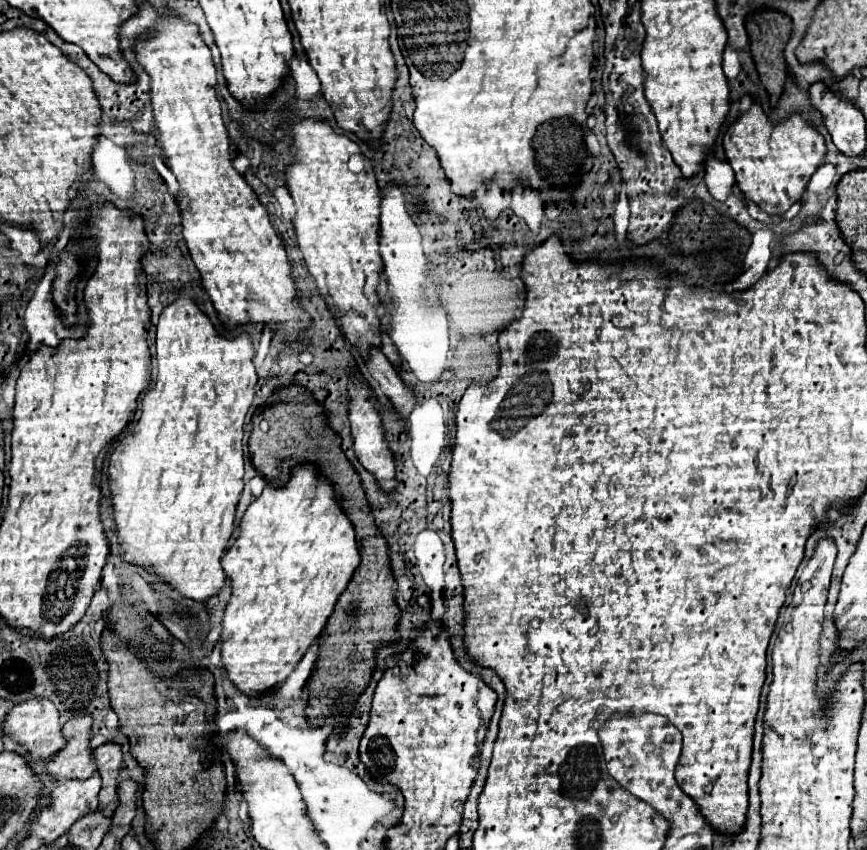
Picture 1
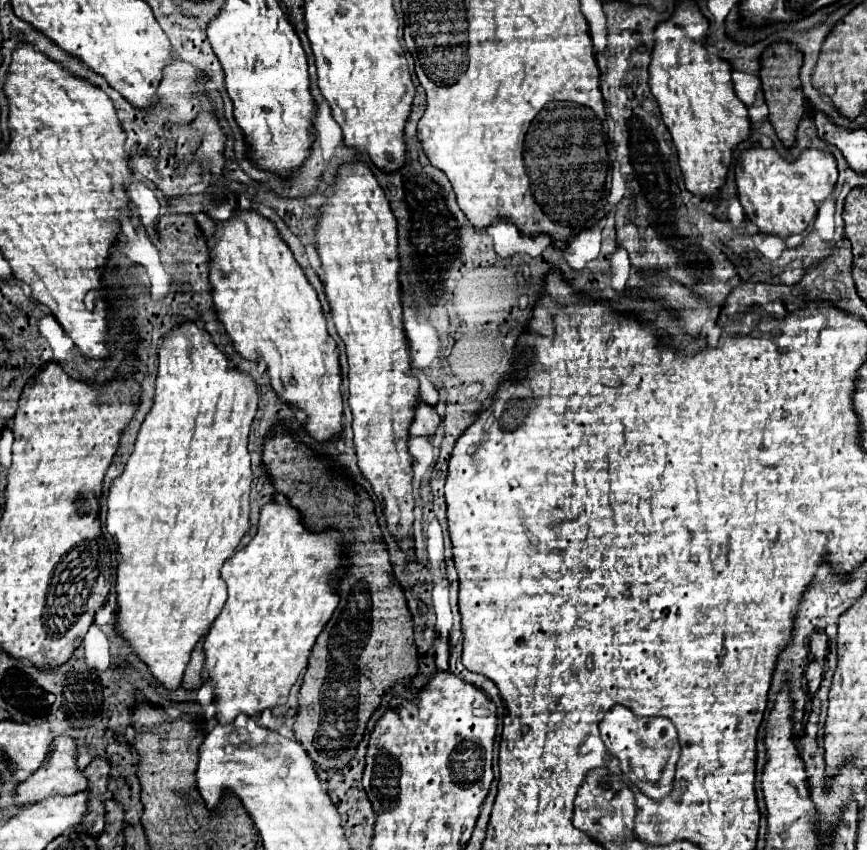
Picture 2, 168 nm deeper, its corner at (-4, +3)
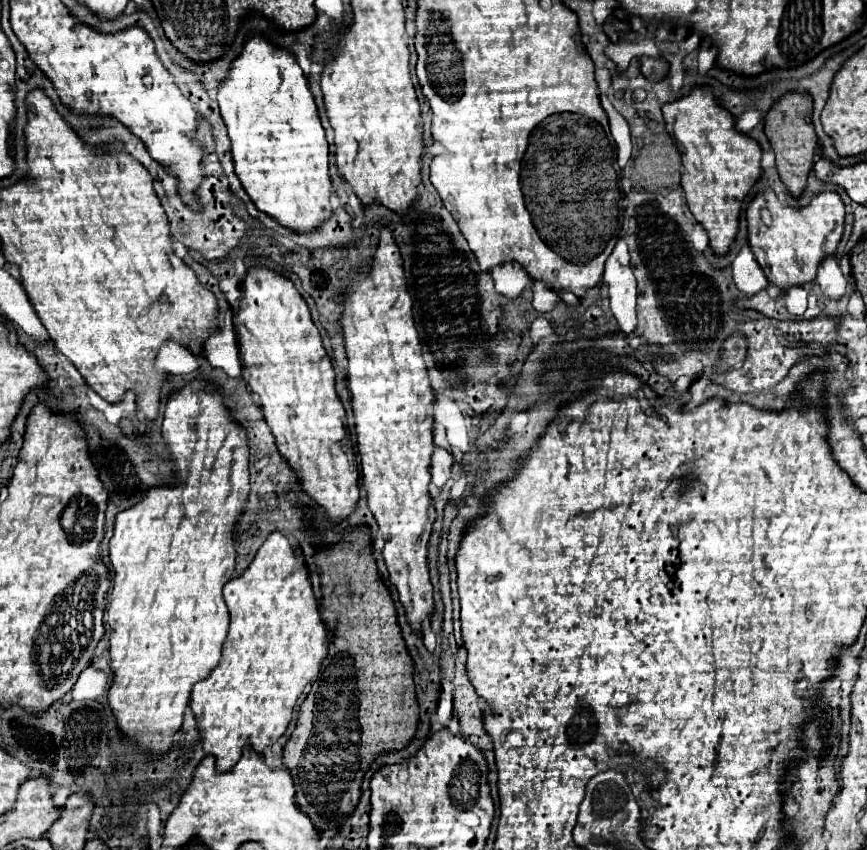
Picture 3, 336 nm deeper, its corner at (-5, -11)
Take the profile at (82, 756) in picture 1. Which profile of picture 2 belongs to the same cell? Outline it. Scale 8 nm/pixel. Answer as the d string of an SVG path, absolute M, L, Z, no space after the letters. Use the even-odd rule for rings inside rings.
M60 735L60 737L54 737L46 761L26 781L16 785L14 803L18 807L24 807L36 801L44 801L46 797L52 797L52 795L74 795L78 791L86 791L86 787L88 787L86 777L82 775L82 771L76 769L76 743L74 739Z

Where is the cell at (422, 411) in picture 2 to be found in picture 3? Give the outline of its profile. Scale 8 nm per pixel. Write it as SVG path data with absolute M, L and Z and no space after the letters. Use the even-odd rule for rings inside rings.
M435 447L433 451L433 459L431 459L431 481L441 489L443 483L449 477L449 469L451 469L451 453L445 451L443 447Z

